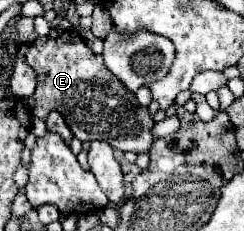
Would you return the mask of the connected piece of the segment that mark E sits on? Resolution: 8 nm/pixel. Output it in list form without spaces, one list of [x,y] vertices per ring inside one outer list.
[[[63,31],[59,37],[41,39],[25,53],[27,65],[37,73],[33,115],[45,119],[49,111],[59,111],[79,141],[107,141],[119,151],[143,153],[151,147],[153,115],[137,105],[137,97],[105,67],[101,55],[95,55],[75,31]]]

